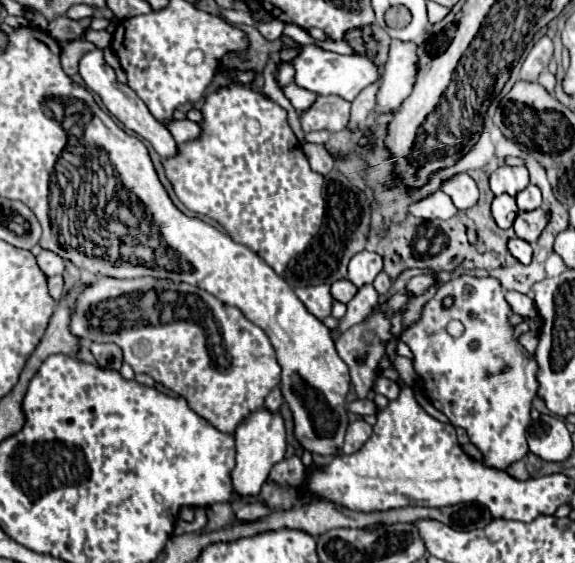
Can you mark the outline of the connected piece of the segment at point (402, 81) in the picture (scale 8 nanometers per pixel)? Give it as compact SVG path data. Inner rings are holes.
M391 41L389 59L385 63L381 87L377 93L377 109L375 115L391 113L401 105L403 99L409 97L413 83L415 83L415 71L417 71L417 55L415 55L415 43L401 43Z

